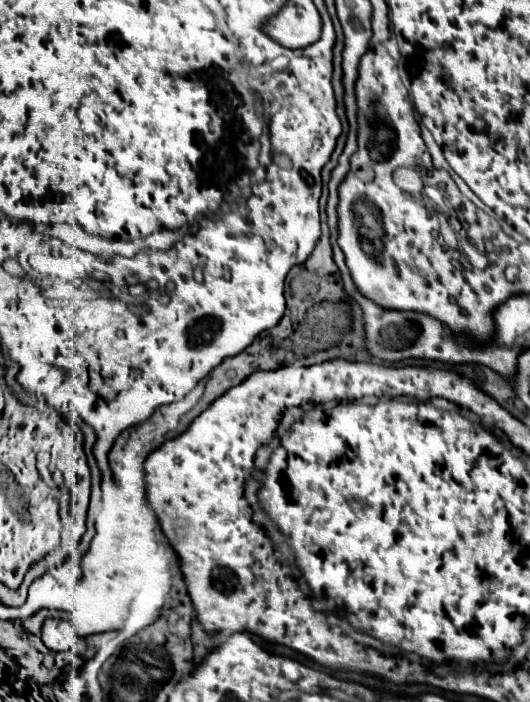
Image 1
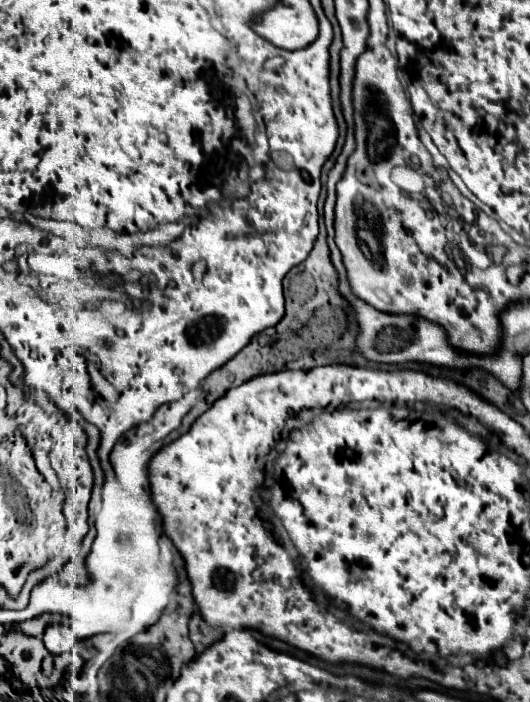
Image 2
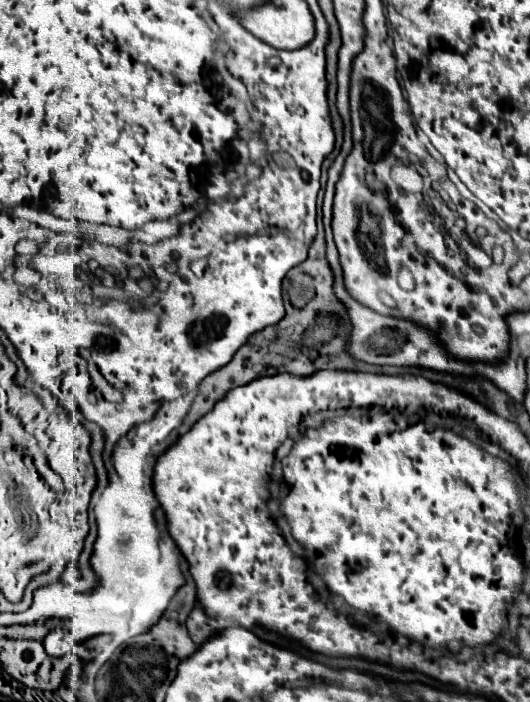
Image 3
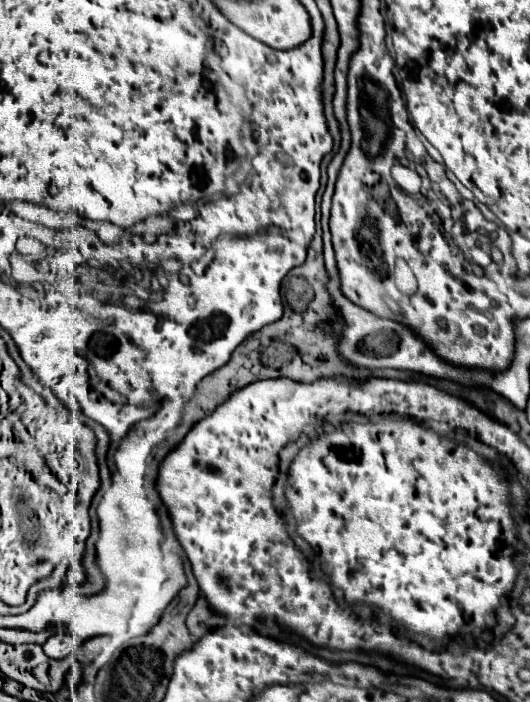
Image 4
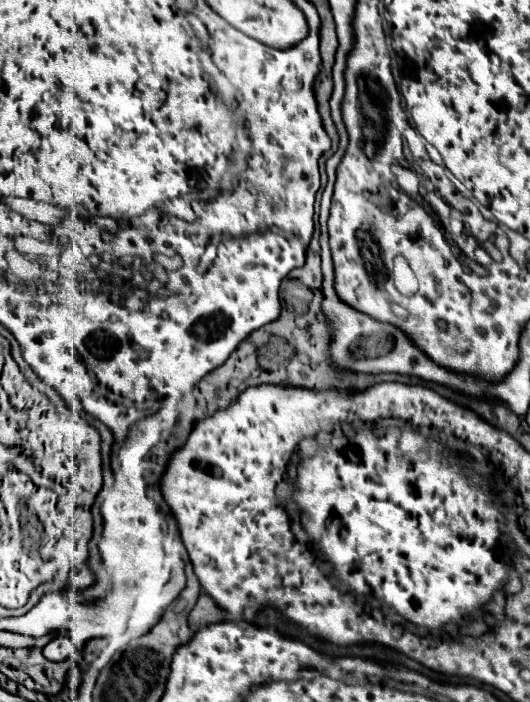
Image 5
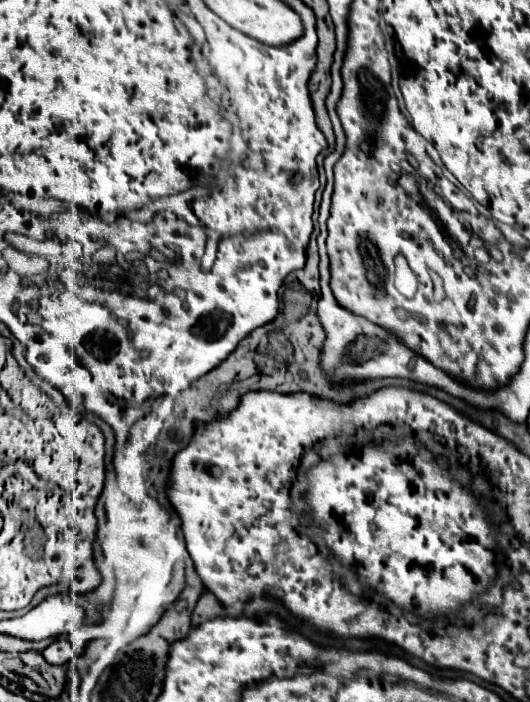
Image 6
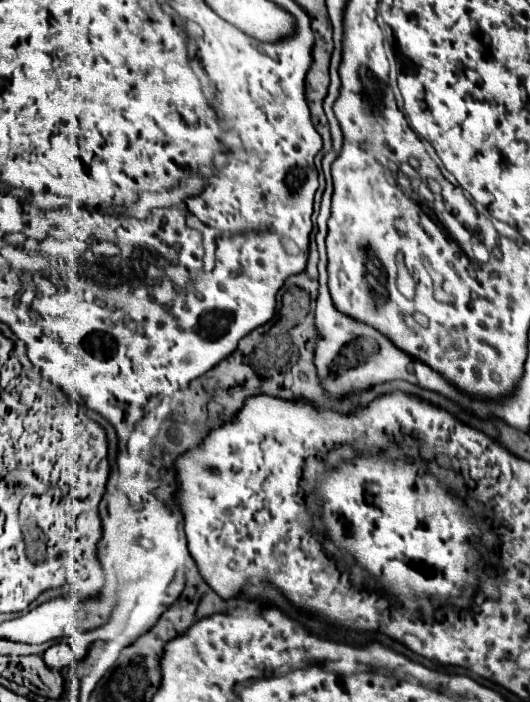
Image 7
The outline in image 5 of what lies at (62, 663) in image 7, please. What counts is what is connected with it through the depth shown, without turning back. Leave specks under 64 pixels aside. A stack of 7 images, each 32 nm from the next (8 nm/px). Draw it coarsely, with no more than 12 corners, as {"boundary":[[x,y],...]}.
{"boundary":[[58,634],[44,646],[48,660],[62,662],[76,652],[68,636]]}

